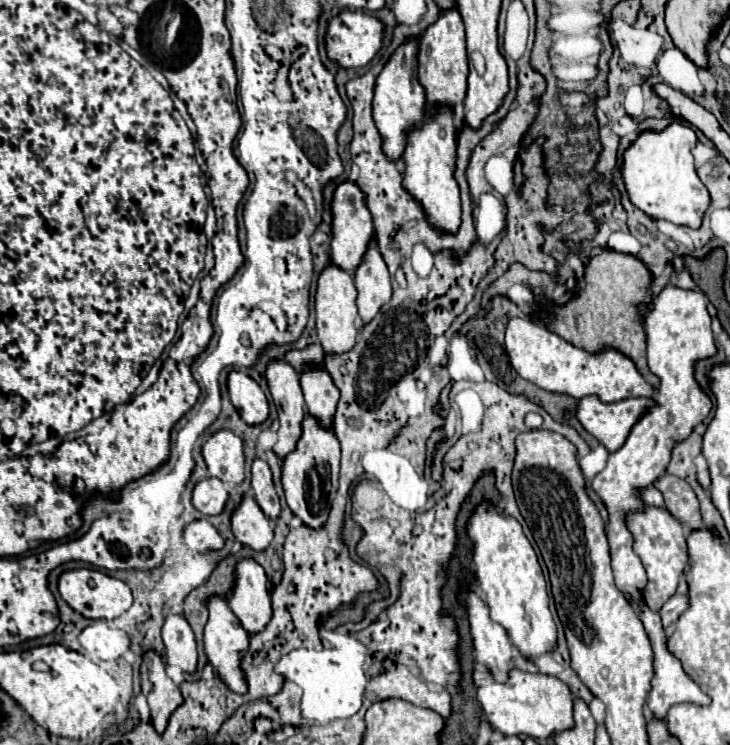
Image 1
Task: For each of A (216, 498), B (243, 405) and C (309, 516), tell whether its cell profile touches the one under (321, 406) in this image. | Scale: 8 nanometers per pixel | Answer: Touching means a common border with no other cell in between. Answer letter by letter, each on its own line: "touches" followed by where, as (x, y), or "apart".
A: apart
B: apart
C: touches (317, 420)

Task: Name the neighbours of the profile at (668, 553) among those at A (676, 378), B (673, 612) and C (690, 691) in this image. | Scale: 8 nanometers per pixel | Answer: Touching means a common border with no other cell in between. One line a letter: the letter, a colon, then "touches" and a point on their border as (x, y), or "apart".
A: touches (633, 548)
B: touches (665, 602)
C: touches (648, 605)

